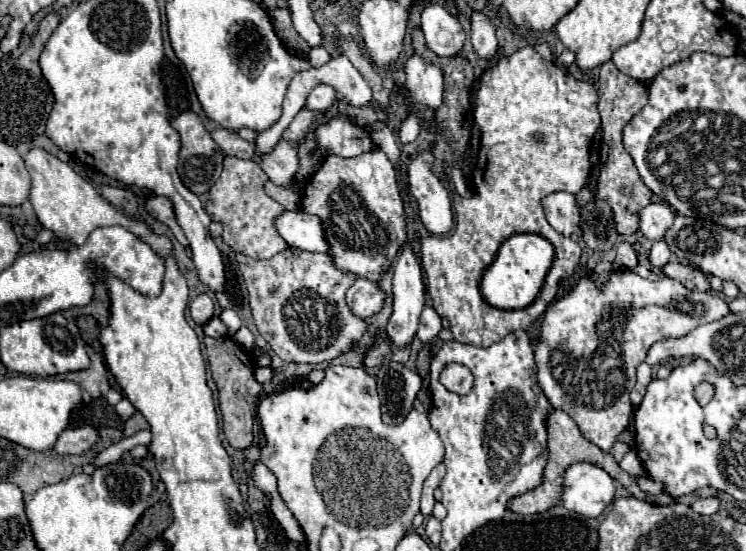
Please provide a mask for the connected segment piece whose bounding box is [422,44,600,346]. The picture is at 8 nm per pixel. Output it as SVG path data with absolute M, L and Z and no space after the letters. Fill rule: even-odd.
M548 44L526 46L512 56L502 58L494 68L486 70L480 78L480 88L474 96L474 120L482 132L480 152L472 172L472 194L462 198L454 194L456 224L450 236L432 234L422 240L422 264L428 276L428 292L434 302L434 310L450 322L454 340L474 346L490 346L500 342L514 330L526 330L540 314L546 312L548 304L558 294L562 278L570 278L580 258L580 246L572 244L570 238L558 234L546 220L542 198L558 190L582 190L590 172L590 144L594 134L600 130L600 114L596 110L598 94L592 84L570 78L562 68L554 64L552 50ZM532 232L540 234L554 244L555 260L548 272L538 298L524 310L498 310L492 308L480 294L482 272L492 264L500 244L512 234Z

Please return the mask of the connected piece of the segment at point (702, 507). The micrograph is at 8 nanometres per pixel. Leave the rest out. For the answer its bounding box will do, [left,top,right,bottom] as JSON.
[692,496,720,516]

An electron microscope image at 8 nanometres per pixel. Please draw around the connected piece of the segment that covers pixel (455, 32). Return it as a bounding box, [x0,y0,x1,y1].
[422,4,466,56]

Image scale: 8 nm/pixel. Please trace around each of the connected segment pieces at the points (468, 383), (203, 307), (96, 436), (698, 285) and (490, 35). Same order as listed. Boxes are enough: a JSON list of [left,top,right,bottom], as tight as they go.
[[440,364,474,394],[190,294,214,326],[54,424,100,454],[662,262,710,292],[470,12,498,60]]

